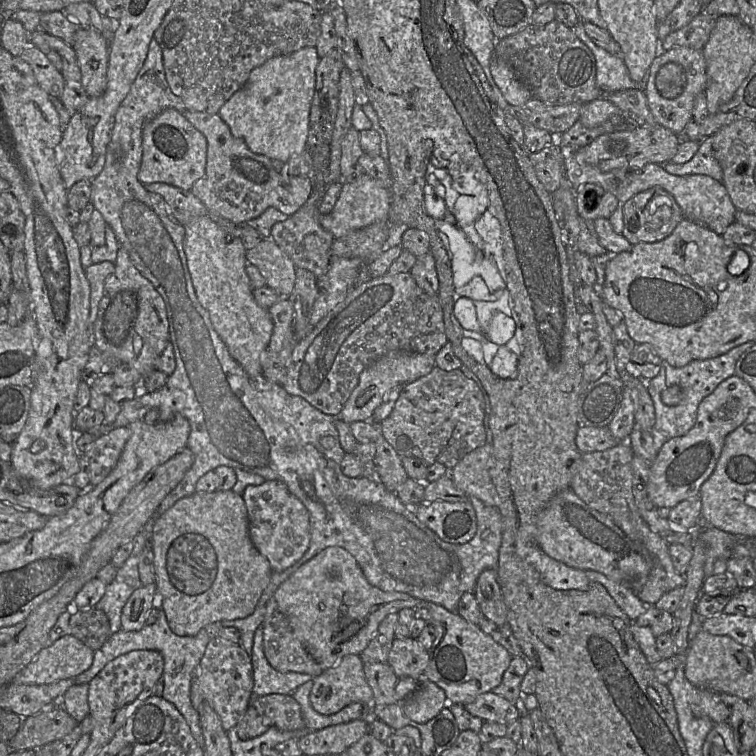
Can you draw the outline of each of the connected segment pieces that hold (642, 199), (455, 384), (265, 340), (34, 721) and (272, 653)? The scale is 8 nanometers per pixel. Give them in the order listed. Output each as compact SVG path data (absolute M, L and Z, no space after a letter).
M662 188L638 193L623 204L623 212L622 235L632 245L661 241L684 219L673 195Z
M435 366L431 370L431 372L428 373L427 375L420 377L415 381L403 386L392 412L386 419L384 419L381 422L382 435L384 436L386 441L390 443L390 445L393 447L393 449L397 452L397 454L400 457L417 458L427 467L435 462L439 462L445 465L448 470L451 470L466 454L487 443L486 432L483 424L483 420L485 417L485 409L486 409L485 398L483 396L480 387L477 385L477 383L474 380L466 377L462 373L461 369L445 371L439 368L438 366Z
M199 216L185 226L184 252L197 298L208 311L213 328L250 377L261 375L260 355L269 344L273 320L254 299L242 240L228 235L208 216Z
M51 705L23 719L15 737L9 743L10 750L37 750L46 744L61 740L78 725L62 705Z
M274 597L266 604L263 627L263 648L269 664L279 672L298 672L319 676L324 669L308 653L301 641L296 637L287 617L280 611Z

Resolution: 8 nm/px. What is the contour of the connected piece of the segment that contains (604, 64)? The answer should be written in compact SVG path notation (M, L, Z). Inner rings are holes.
M583 23L572 29L575 35L589 48L596 62L596 85L604 93L612 93L627 89L642 88L644 81L635 82L631 79L622 57L610 54L594 42L585 33Z

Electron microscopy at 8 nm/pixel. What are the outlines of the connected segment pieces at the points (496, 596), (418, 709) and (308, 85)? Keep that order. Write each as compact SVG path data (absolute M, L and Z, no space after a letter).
M486 569L479 575L473 594L484 616L497 626L507 624L507 608L495 569Z
M420 679L417 690L399 703L405 716L417 723L426 723L437 716L445 706L449 707L445 692L426 679Z
M306 47L267 60L250 72L247 82L223 104L218 115L229 126L232 134L242 138L252 152L264 155L272 161L286 163L292 157L307 150L310 108L319 60L316 47Z

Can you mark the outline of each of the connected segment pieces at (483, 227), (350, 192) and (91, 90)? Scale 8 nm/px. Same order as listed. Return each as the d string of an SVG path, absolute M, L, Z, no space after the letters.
M486 210L475 223L476 231L483 240L483 253L498 268L499 273L504 273L501 253L501 228L497 218Z
M363 173L351 182L343 182L339 197L328 214L320 216L321 226L335 239L342 238L355 230L386 221L391 206L391 191L381 182Z
M81 27L72 48L81 72L81 84L89 97L102 95L107 86L110 44L94 27Z

